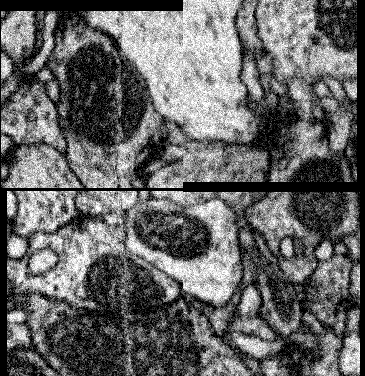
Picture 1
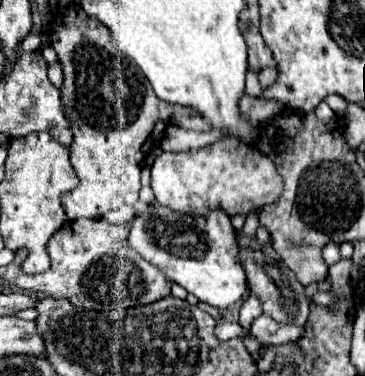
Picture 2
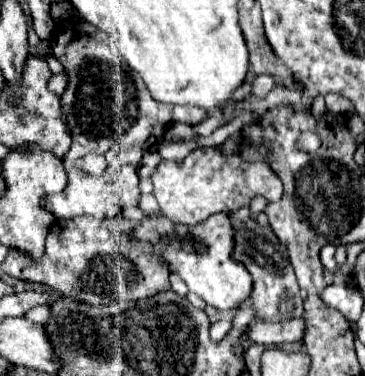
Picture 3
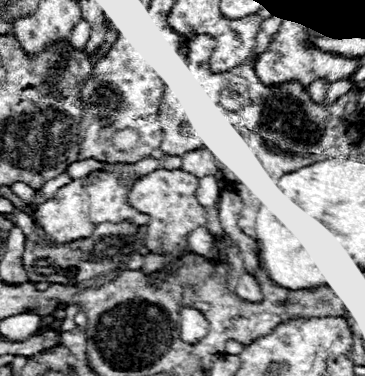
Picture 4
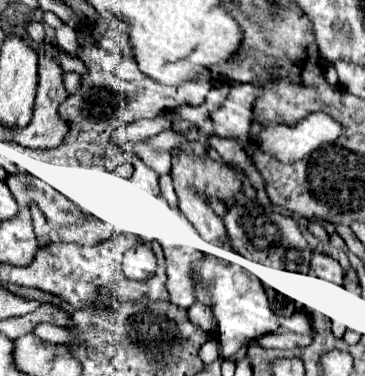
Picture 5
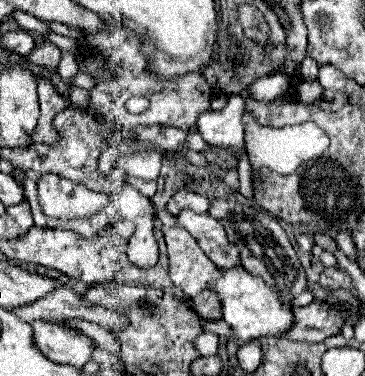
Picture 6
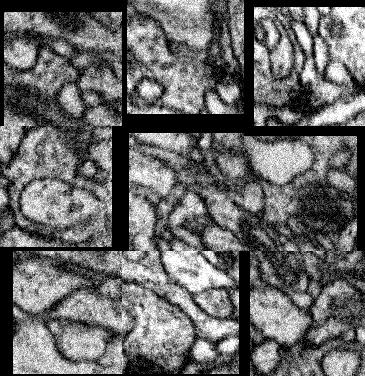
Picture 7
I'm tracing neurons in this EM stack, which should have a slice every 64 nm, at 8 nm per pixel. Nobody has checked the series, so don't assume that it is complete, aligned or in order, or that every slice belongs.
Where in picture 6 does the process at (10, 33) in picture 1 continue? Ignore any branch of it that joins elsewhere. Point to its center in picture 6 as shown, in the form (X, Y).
(18, 110)

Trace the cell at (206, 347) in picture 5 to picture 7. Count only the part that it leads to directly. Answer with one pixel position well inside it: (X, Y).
(204, 351)

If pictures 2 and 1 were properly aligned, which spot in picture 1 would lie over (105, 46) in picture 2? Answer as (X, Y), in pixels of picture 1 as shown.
(106, 56)

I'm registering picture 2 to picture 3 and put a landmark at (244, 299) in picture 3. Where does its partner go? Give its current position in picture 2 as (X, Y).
(246, 301)

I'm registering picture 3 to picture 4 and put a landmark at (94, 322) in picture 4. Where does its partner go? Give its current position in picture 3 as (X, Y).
(325, 236)

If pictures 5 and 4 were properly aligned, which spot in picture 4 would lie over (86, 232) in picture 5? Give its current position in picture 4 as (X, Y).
(169, 98)

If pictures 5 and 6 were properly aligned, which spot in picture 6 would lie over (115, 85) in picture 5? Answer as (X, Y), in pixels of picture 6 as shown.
(113, 97)

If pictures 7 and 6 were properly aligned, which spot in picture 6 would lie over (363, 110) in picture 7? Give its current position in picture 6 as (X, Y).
(354, 99)

